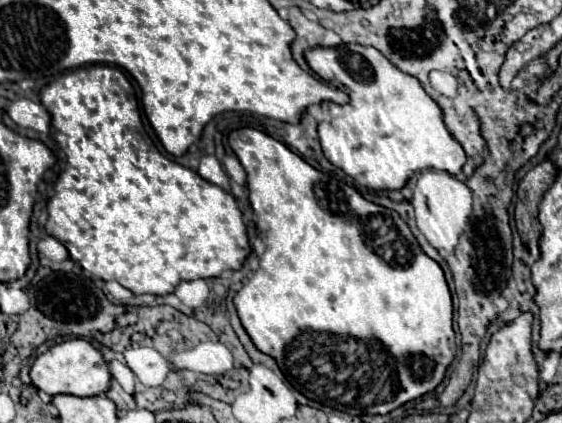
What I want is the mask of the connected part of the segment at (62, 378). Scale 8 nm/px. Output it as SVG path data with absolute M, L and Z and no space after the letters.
M76 338L60 342L48 348L44 354L36 358L30 370L30 378L38 390L44 390L50 396L56 394L74 394L74 396L98 396L110 390L112 374L108 370L108 362L104 360L102 352L96 350L90 342Z

